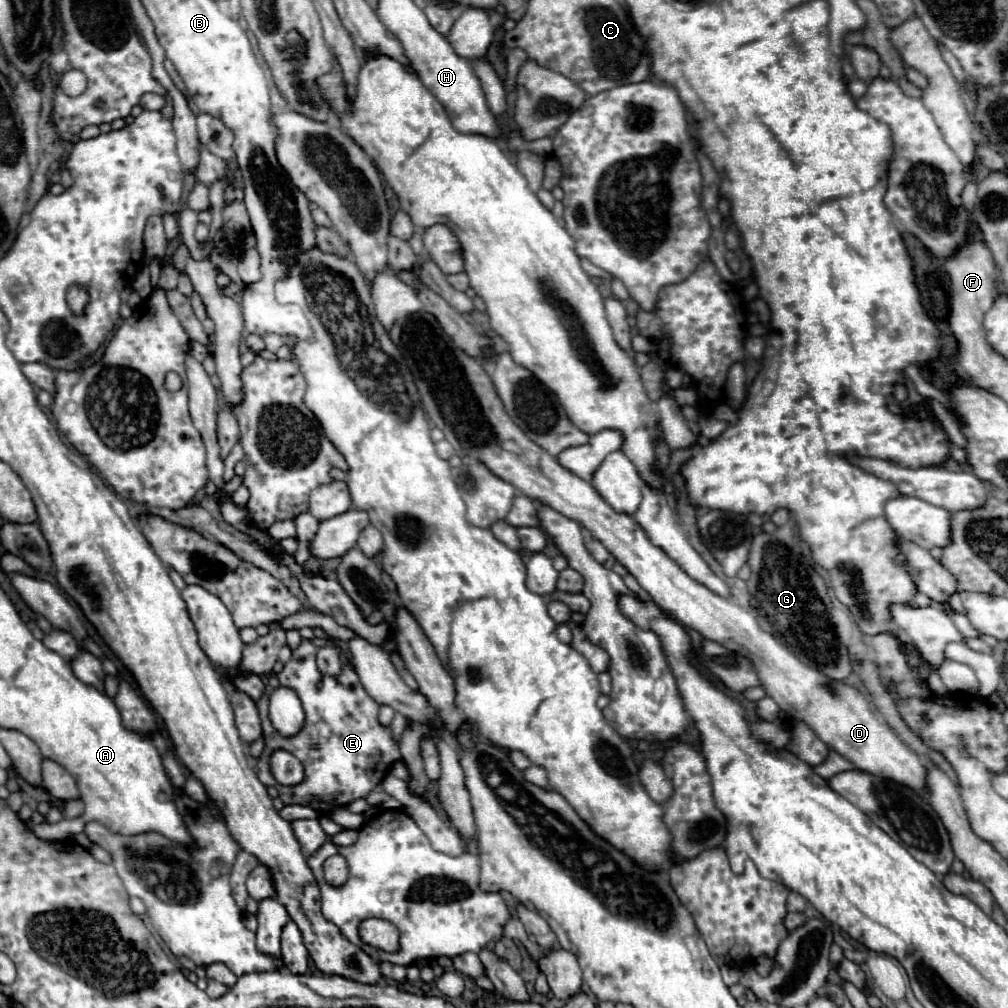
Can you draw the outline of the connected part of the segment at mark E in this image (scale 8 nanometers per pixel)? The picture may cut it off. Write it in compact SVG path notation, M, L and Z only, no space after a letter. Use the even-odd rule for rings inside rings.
M312 637L302 639L302 643L294 649L292 659L284 665L284 671L278 675L270 675L266 683L264 697L260 701L260 717L264 727L266 747L256 763L256 775L266 787L276 787L284 805L308 805L318 815L330 815L336 807L344 807L360 797L366 797L390 771L396 761L402 761L400 747L392 737L392 729L378 721L380 705L364 691L354 673L348 657L342 655L344 669L338 677L322 675L316 667L316 651L328 645L328 639ZM278 685L286 685L296 689L304 707L306 707L306 725L304 729L292 737L292 741L282 741L282 737L274 731L268 721L266 697ZM278 749L284 749L300 759L304 765L304 781L298 785L280 785L270 769L270 755Z

